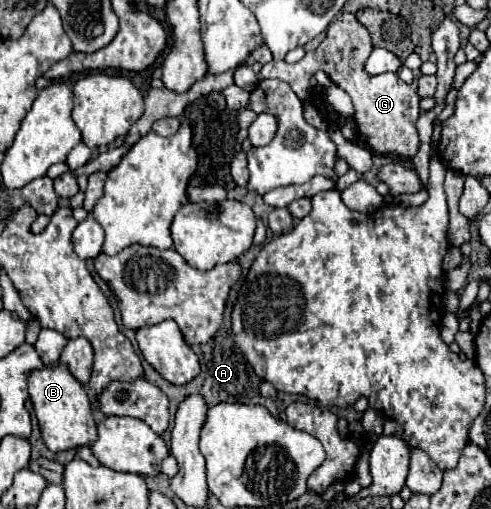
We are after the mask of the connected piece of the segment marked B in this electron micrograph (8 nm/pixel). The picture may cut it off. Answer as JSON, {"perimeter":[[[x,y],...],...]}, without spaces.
{"perimeter":[[[58,363],[54,367],[34,369],[28,375],[28,393],[40,423],[40,433],[50,451],[66,451],[88,445],[96,439],[96,423],[92,417],[90,399],[84,387],[72,377],[66,365]]]}

